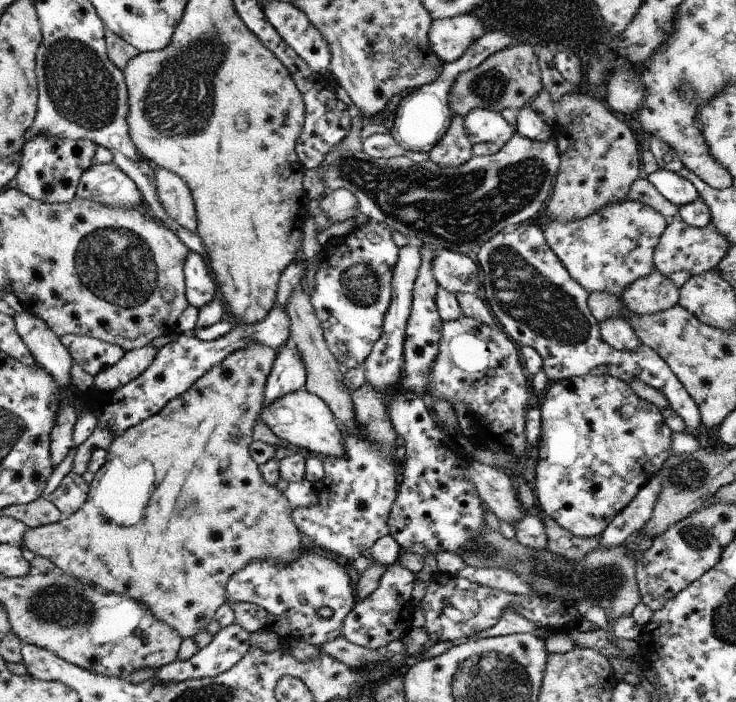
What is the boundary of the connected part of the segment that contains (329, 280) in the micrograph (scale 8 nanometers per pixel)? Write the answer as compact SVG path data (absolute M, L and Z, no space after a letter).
M371 218L370 222L358 224L350 234L334 238L321 249L319 269L314 274L316 286L314 292L309 294L310 304L318 316L330 352L346 368L356 368L358 364L362 364L382 334L384 316L392 300L392 273L399 250L399 246L392 240L392 230L388 224L376 222Z

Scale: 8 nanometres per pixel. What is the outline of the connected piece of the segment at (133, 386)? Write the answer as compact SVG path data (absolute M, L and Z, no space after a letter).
M273 306L268 316L258 324L248 324L248 326L236 326L224 336L204 342L196 338L192 333L183 333L180 338L168 343L156 352L152 364L134 380L130 380L125 386L120 386L113 392L100 393L91 386L75 390L73 384L70 384L68 398L74 402L74 408L78 416L82 414L83 409L86 412L92 412L98 420L98 426L104 428L108 426L112 432L112 438L122 436L128 428L140 424L145 418L154 416L160 412L170 400L185 393L201 376L212 368L215 364L220 364L226 356L236 352L238 348L256 342L274 348L277 351L280 346L287 344L290 338L290 318L282 306Z

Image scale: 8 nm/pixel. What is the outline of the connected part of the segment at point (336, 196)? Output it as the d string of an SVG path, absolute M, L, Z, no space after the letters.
M338 188L326 192L319 200L322 212L333 222L346 222L359 216L359 204L357 198L349 190Z

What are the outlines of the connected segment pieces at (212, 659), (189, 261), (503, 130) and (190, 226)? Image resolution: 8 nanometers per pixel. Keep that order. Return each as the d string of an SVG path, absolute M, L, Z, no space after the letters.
M234 622L217 632L214 638L212 638L212 642L210 642L208 646L201 648L201 650L190 659L171 662L156 669L153 679L156 680L156 682L170 682L170 684L174 684L174 682L218 676L226 672L226 670L230 670L230 668L248 652L249 648L250 634Z
M189 251L184 265L185 295L196 308L208 306L216 299L216 283L206 259Z
M477 108L464 117L464 128L472 144L493 142L500 147L514 136L514 126L507 122L501 112Z
M154 166L154 182L158 200L166 214L175 220L184 230L197 233L198 222L194 199L189 186L173 172Z

